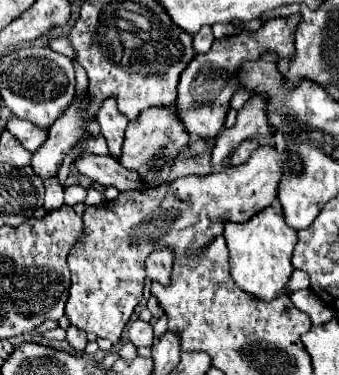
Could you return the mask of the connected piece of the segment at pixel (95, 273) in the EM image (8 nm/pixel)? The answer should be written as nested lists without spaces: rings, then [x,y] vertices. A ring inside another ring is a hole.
[[[259,146],[251,154],[251,160],[247,160],[241,166],[227,166],[207,176],[183,176],[159,188],[127,190],[121,192],[117,200],[111,200],[101,208],[85,206],[85,236],[79,244],[75,244],[75,248],[69,254],[71,290],[65,306],[65,316],[69,318],[71,326],[83,332],[93,332],[99,338],[107,338],[113,344],[117,344],[127,320],[131,318],[135,306],[143,298],[147,256],[163,248],[171,250],[175,256],[195,256],[203,252],[203,248],[207,248],[217,236],[223,236],[223,228],[227,222],[247,222],[255,212],[267,208],[275,200],[277,184],[287,164],[291,164],[295,170],[301,170],[297,156],[279,152],[271,146]]]

